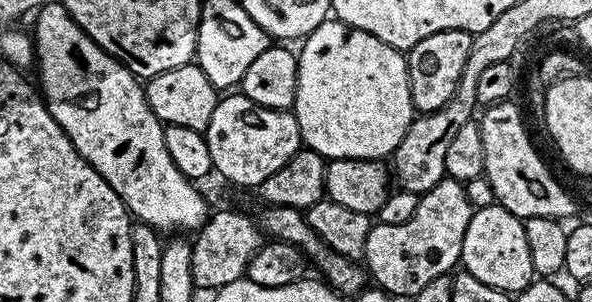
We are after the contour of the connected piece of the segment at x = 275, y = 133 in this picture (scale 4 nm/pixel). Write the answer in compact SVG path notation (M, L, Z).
M242 91L220 96L217 107L213 111L213 119L209 119L209 127L205 131L205 136L209 143L212 170L216 174L220 173L225 180L232 181L235 185L257 187L265 183L265 179L269 179L273 171L285 167L285 163L289 163L289 159L293 159L293 155L301 148L299 124L294 112L261 107L261 103L253 103L253 99L246 97Z

